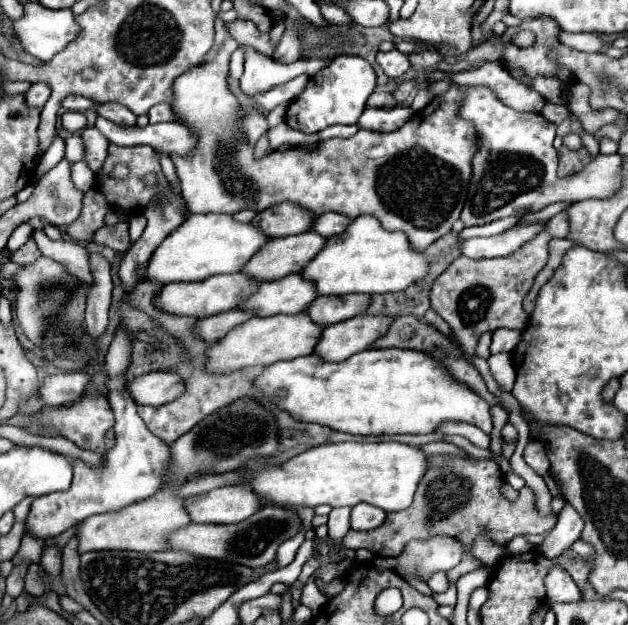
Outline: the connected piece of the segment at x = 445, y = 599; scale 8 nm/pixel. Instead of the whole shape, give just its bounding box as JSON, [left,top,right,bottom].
[435,583,457,607]

